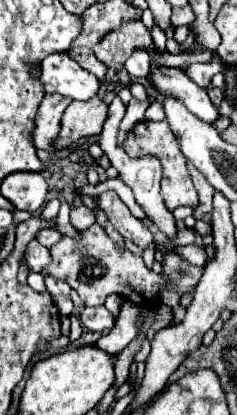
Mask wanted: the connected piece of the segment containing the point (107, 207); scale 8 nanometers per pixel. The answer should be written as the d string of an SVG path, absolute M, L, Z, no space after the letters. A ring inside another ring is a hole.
M106 191L106 193L98 195L98 207L102 207L102 211L108 215L110 223L116 227L116 231L124 239L136 243L140 249L146 249L154 243L154 237L152 237L150 229L146 227L146 223L136 219L114 191Z

